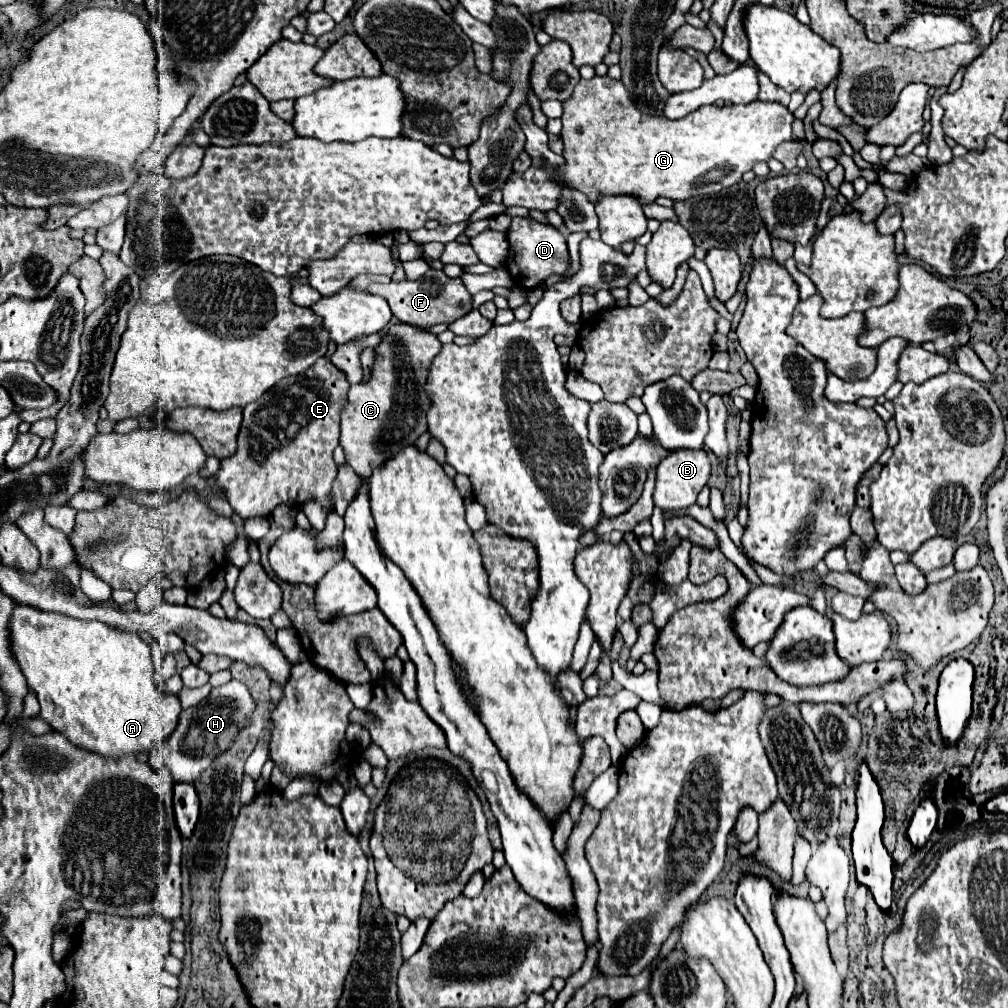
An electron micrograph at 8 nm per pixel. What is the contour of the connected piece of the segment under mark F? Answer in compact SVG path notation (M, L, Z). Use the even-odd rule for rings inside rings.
M428 270L418 280L402 280L392 284L370 284L368 292L382 296L388 304L392 314L406 324L430 328L434 324L450 324L456 318L468 314L472 310L472 294L466 290L462 278L450 278L444 274L444 270Z

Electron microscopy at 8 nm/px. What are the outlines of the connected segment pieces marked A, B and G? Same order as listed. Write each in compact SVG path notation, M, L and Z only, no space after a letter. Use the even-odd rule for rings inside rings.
M18 606L14 610L10 630L14 656L28 680L28 686L40 700L42 718L54 730L62 732L74 746L106 758L120 758L126 754L154 750L176 728L182 712L180 700L176 694L166 694L154 682L152 648L138 634L120 632L98 620L86 622L58 612L42 612L30 606Z
M704 448L700 450L674 450L664 458L656 468L656 488L654 488L654 506L666 510L686 510L696 504L698 492L706 486L710 478L710 458Z
M608 76L580 80L572 98L566 100L562 108L566 164L560 168L560 184L580 188L592 202L596 202L598 194L634 194L642 204L654 202L658 196L686 200L698 194L716 194L738 184L742 174L752 170L754 164L768 162L780 144L792 142L792 122L796 120L794 114L780 102L762 100L734 106L700 106L696 112L680 120L646 116L634 106L624 84Z

